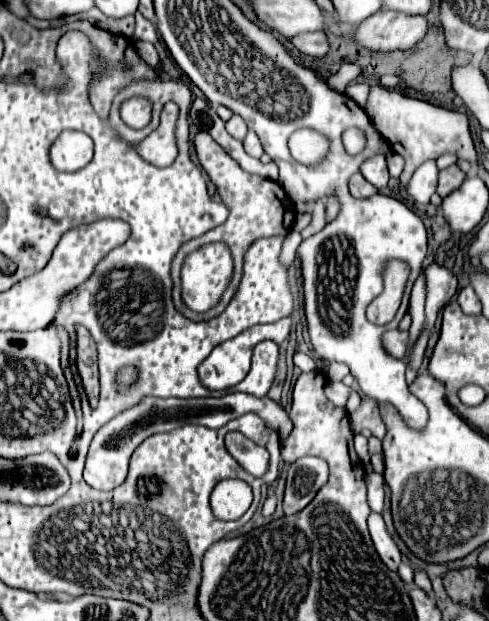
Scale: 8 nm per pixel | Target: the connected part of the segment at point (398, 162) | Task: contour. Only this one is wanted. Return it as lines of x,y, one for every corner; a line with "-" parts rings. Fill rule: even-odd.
390,152
390,154
386,154
386,160
388,160
388,171
390,177
398,179
404,168
404,160
402,156
398,156
396,152

